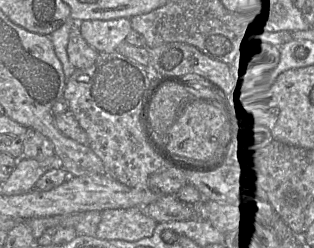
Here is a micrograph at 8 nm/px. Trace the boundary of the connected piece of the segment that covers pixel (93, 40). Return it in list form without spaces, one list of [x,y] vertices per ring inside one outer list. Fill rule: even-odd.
[[[128,18],[84,20],[80,25],[85,41],[99,53],[116,51],[131,29],[131,21]]]

